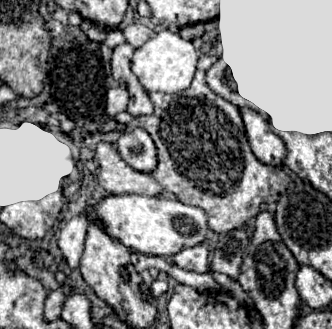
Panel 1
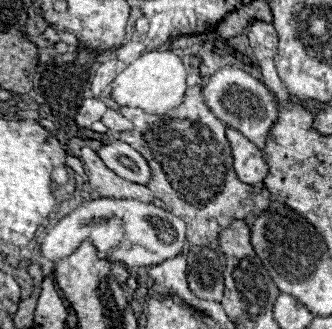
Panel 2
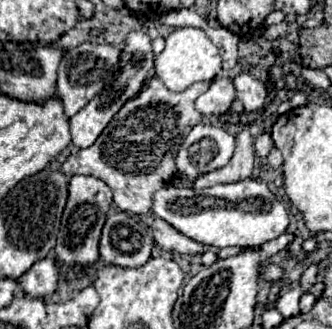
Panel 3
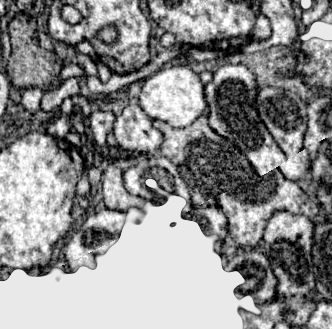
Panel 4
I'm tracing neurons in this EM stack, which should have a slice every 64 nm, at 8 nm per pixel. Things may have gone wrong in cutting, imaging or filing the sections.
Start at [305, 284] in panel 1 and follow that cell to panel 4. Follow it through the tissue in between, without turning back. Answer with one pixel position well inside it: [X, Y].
[327, 320]

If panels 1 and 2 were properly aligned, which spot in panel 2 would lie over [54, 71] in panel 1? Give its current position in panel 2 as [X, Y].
[44, 77]

